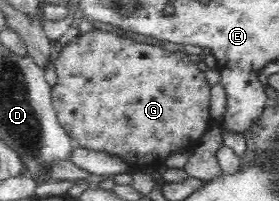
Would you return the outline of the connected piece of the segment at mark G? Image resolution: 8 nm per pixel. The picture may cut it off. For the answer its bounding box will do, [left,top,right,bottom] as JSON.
[51,29,212,169]

